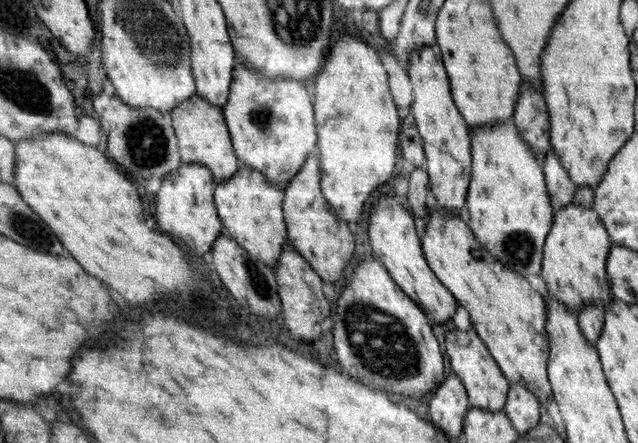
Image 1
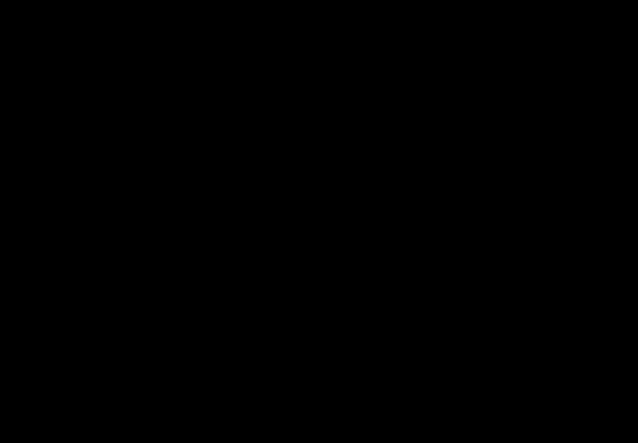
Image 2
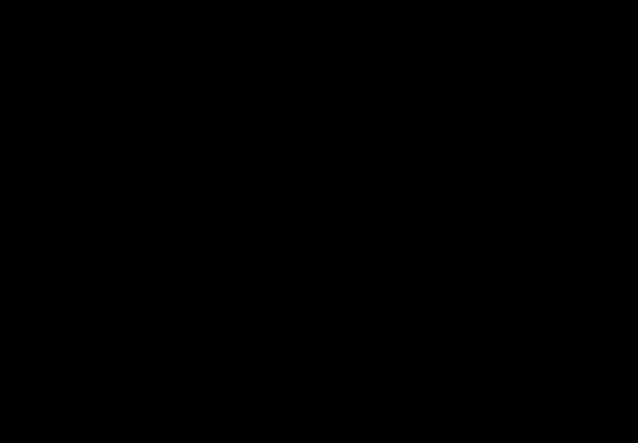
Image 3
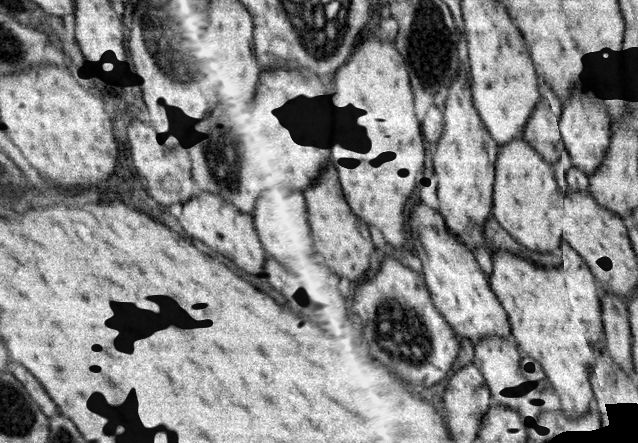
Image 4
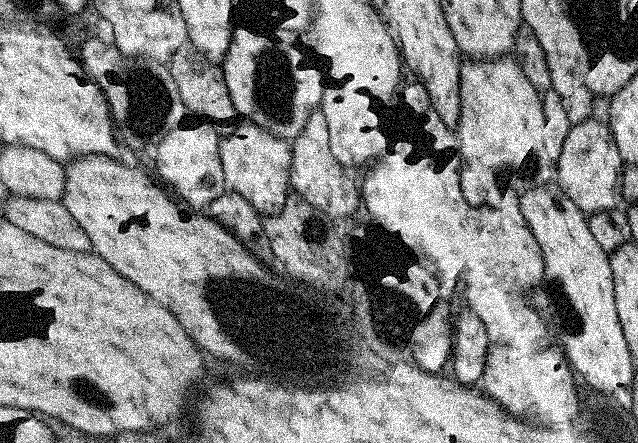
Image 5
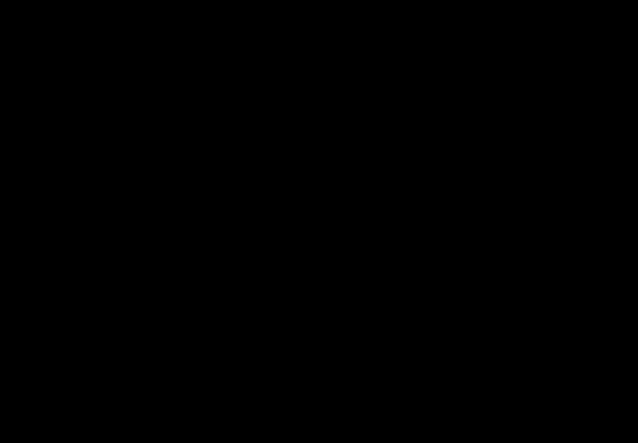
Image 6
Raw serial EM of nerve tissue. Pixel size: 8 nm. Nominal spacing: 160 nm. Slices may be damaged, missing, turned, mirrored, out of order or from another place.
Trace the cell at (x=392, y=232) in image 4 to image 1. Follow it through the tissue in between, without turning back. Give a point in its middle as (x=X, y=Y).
(x=358, y=121)

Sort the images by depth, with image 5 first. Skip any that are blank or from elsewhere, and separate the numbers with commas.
5, 1, 4

